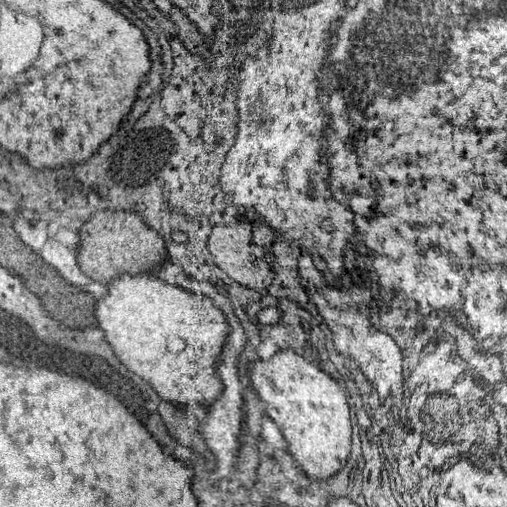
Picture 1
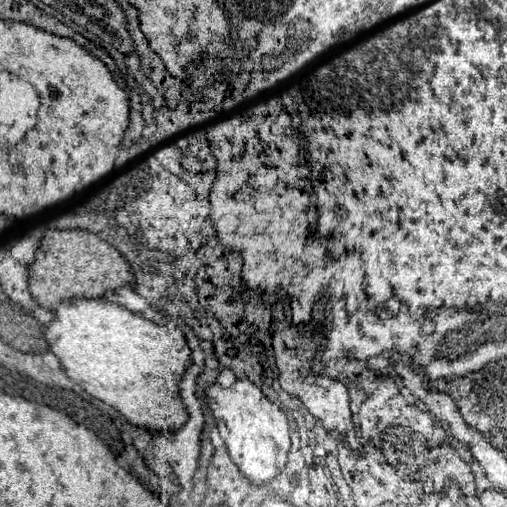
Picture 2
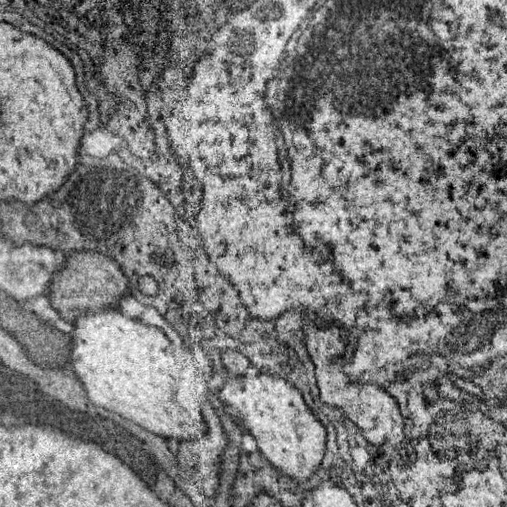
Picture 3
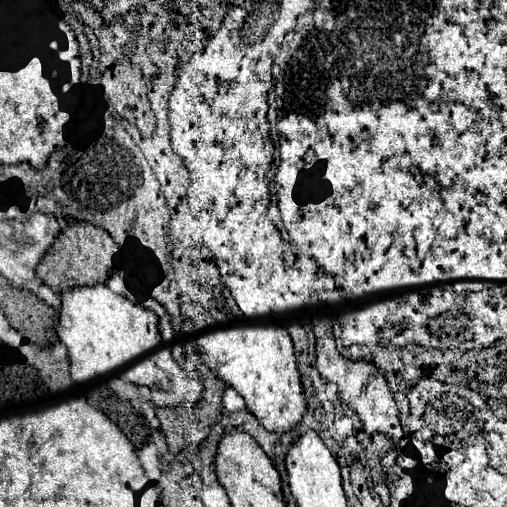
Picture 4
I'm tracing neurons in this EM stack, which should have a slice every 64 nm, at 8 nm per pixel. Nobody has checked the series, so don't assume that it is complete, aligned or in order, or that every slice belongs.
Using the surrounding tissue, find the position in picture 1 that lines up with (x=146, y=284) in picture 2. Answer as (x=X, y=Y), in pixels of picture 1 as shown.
(x=168, y=248)

